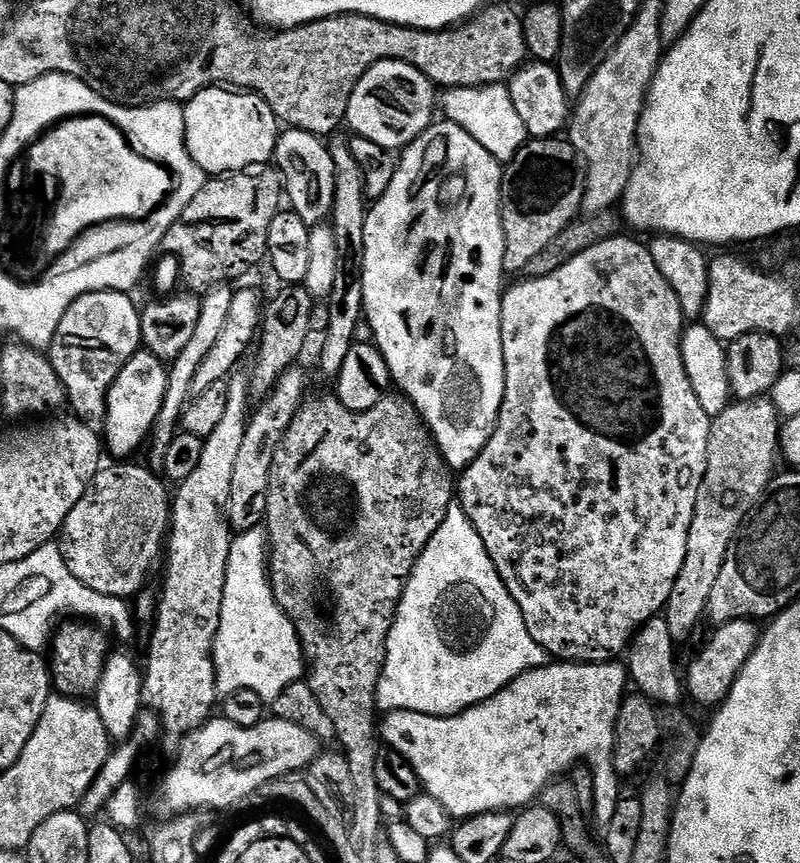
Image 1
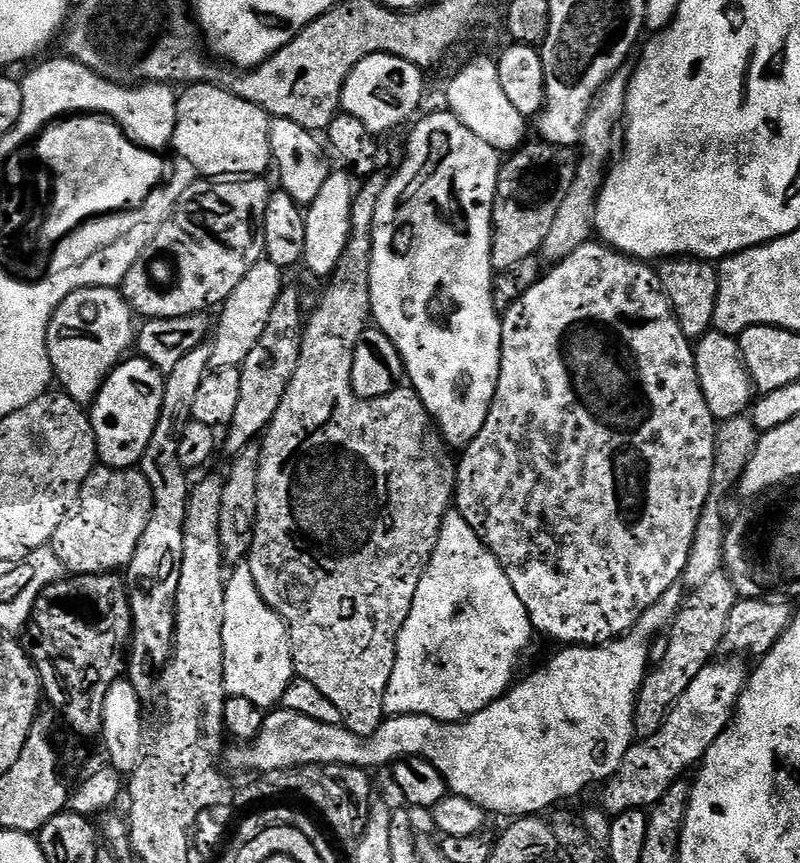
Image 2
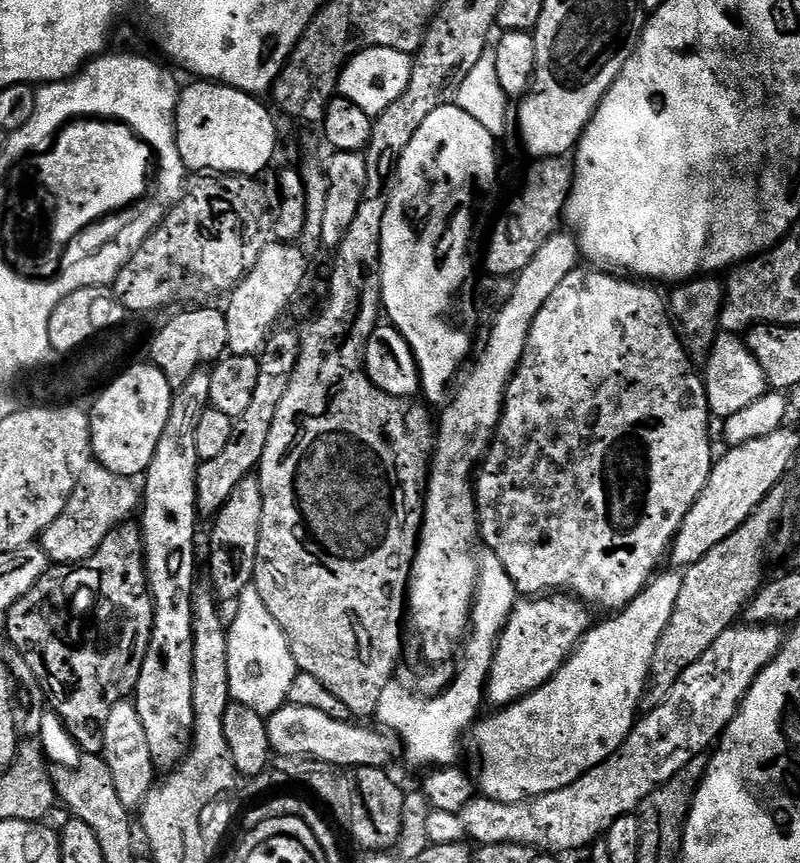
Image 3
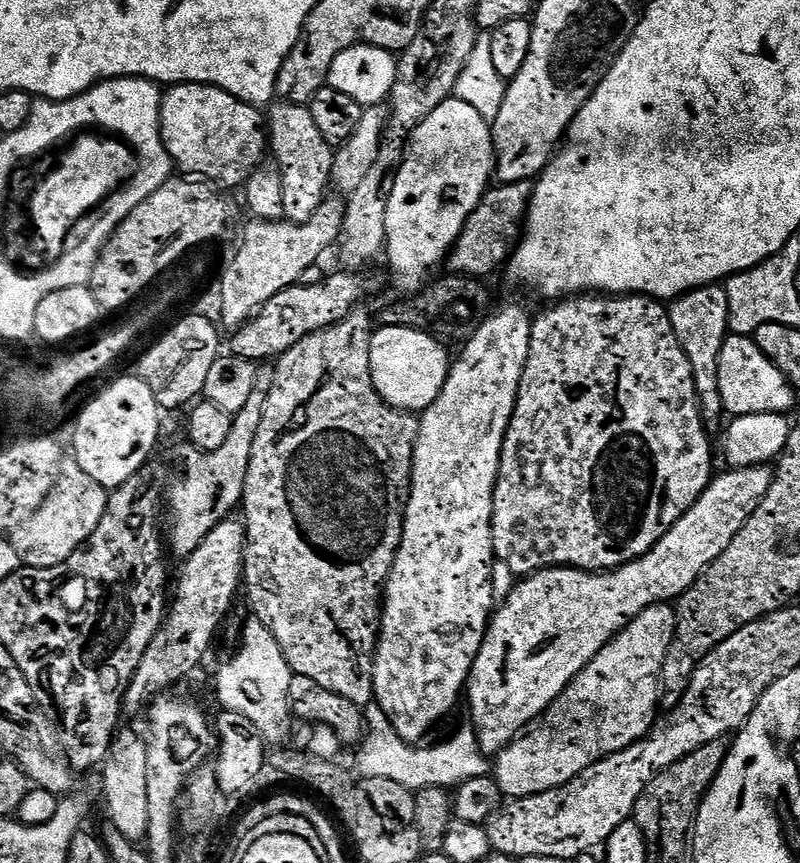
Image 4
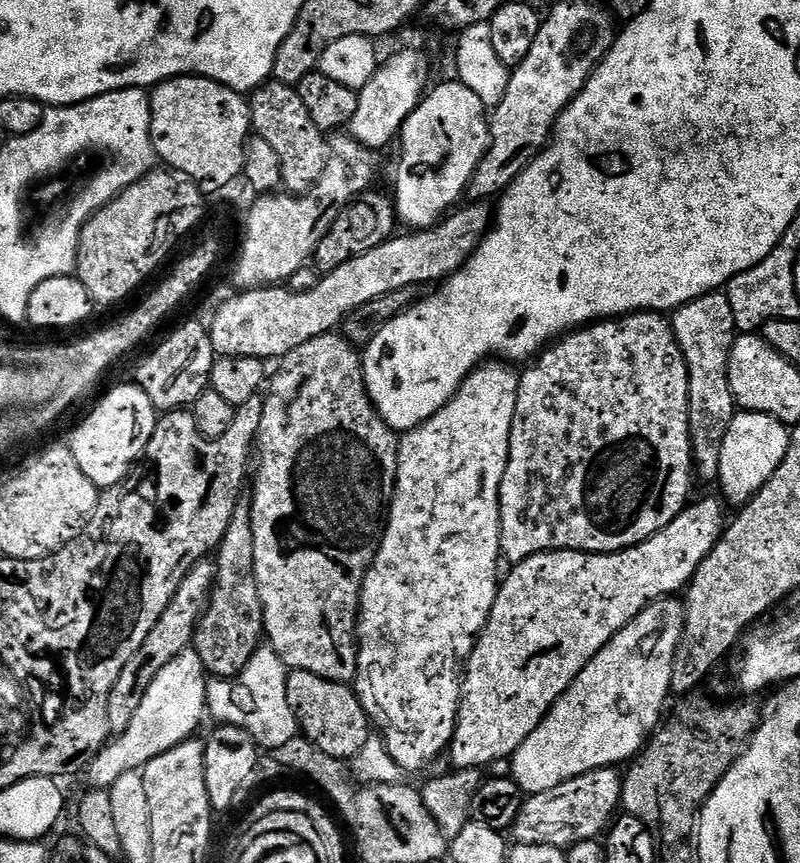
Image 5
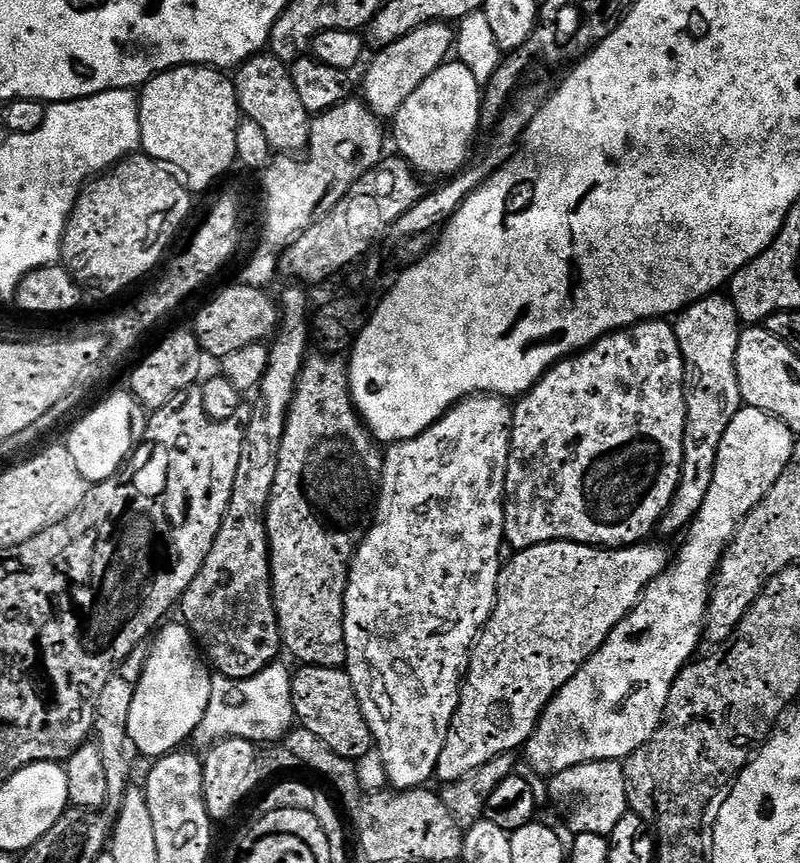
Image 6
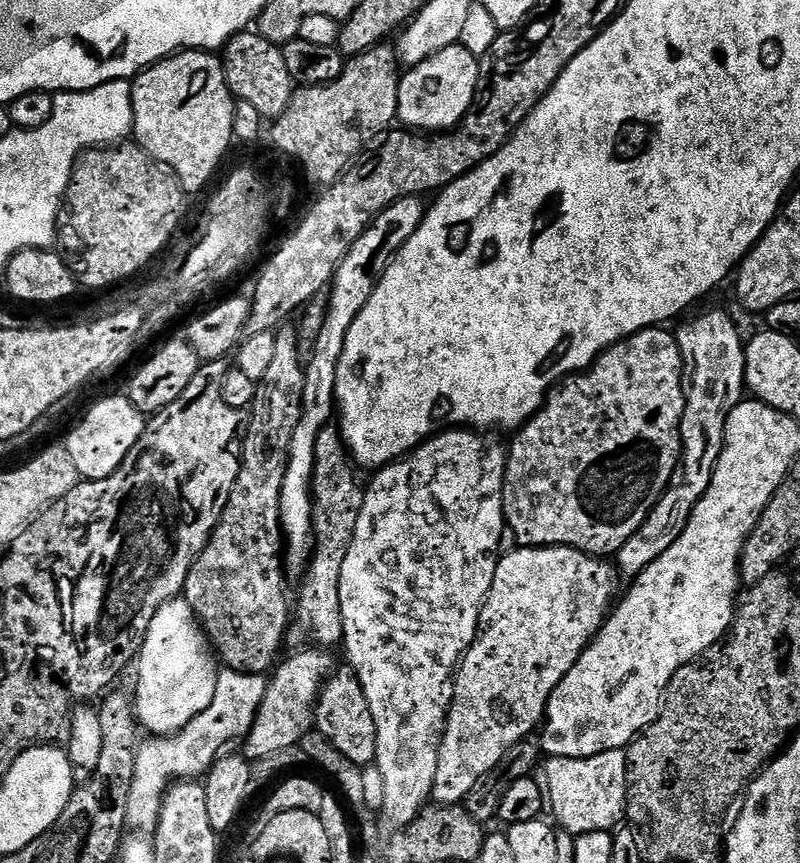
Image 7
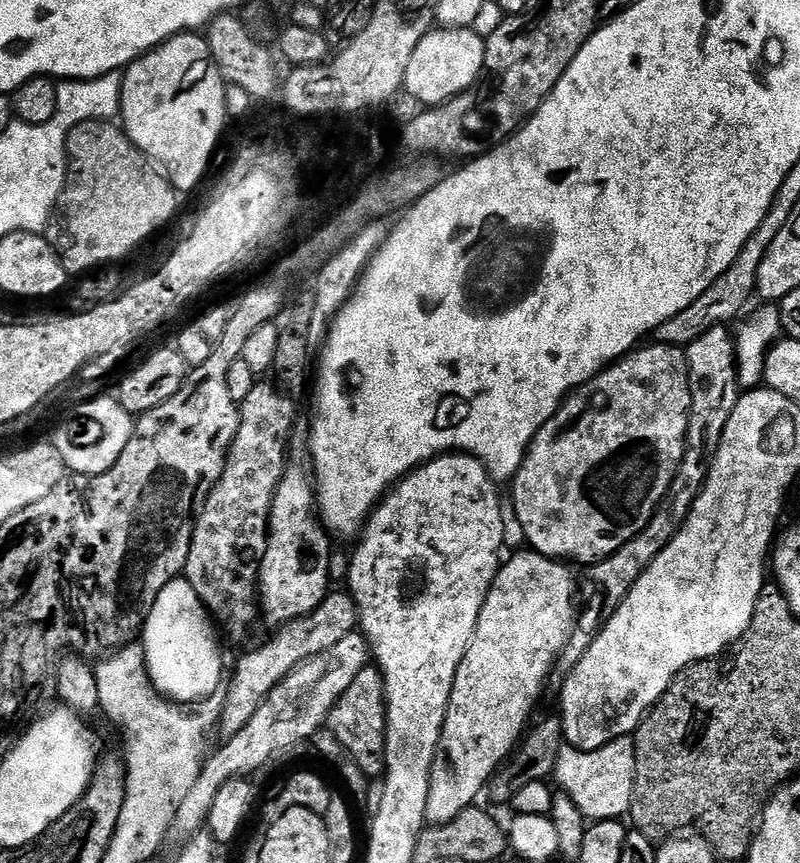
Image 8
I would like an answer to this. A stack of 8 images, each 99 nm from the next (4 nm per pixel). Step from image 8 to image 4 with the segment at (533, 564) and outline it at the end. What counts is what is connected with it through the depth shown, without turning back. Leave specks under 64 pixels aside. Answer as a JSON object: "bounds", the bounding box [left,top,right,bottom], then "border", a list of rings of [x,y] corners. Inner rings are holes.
{"bounds":[466,466,773,754],"border":[[[753,466],[751,468],[732,468],[721,474],[713,475],[708,488],[694,502],[694,506],[690,506],[690,510],[686,510],[686,514],[682,514],[682,518],[678,518],[678,522],[674,522],[674,526],[668,533],[661,538],[658,543],[653,546],[644,556],[631,560],[629,564],[623,564],[621,568],[614,568],[602,572],[588,572],[585,568],[566,568],[557,566],[554,568],[543,568],[540,572],[534,572],[531,576],[525,576],[513,587],[509,596],[503,597],[504,604],[495,609],[492,619],[488,622],[488,633],[484,635],[484,641],[480,647],[478,658],[472,667],[472,673],[468,675],[468,683],[466,685],[466,704],[468,700],[468,712],[472,715],[471,727],[476,734],[476,740],[480,743],[481,753],[499,754],[503,748],[507,748],[513,740],[517,739],[539,717],[551,704],[557,700],[566,690],[566,686],[578,675],[588,663],[597,656],[605,646],[618,635],[618,633],[631,622],[636,616],[640,616],[646,609],[652,608],[656,604],[675,601],[683,596],[686,589],[708,569],[708,565],[712,564],[726,550],[726,546],[730,546],[730,542],[734,542],[734,538],[738,534],[738,530],[742,530],[742,526],[746,526],[746,522],[750,518],[750,514],[754,514],[754,510],[762,502],[762,498],[766,494],[766,490],[770,490],[772,485],[773,469],[768,466]]]}

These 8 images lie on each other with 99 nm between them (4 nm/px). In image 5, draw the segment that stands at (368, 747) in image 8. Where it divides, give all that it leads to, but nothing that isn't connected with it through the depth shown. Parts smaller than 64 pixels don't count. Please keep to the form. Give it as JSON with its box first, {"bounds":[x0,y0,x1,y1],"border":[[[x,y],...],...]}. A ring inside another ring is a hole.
{"bounds":[286,670,374,761],"border":[[[292,670],[286,682],[286,702],[290,702],[290,710],[302,736],[331,758],[355,761],[358,750],[362,750],[369,736],[373,735],[374,725],[368,719],[355,687],[347,683],[318,678],[318,674],[306,670]]]}

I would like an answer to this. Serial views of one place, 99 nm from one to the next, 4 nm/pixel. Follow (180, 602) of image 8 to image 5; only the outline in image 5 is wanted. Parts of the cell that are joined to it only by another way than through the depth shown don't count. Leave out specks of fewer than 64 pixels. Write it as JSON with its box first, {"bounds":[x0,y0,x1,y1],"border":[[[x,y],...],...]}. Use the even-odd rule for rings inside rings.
{"bounds":[86,650,209,790],"border":[[[185,650],[172,659],[169,664],[162,666],[162,670],[146,690],[142,706],[138,706],[138,714],[134,714],[130,726],[125,732],[119,733],[115,739],[105,744],[103,750],[88,765],[86,777],[88,776],[89,785],[107,790],[114,782],[118,782],[118,778],[122,778],[122,774],[143,769],[145,764],[158,758],[158,754],[166,754],[166,750],[178,746],[183,740],[195,737],[197,735],[196,727],[203,722],[204,716],[206,720],[208,682],[209,677],[204,671],[202,658],[198,658],[198,654],[194,650]]]}

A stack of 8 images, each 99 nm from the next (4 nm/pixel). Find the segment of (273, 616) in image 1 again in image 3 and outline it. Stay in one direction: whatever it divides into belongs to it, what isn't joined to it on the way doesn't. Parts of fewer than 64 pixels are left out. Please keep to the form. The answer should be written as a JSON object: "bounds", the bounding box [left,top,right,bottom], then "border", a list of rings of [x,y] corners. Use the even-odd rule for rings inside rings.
{"bounds":[227,590,298,718],"border":[[[254,590],[239,593],[240,605],[236,617],[227,625],[228,690],[237,704],[245,704],[267,718],[288,703],[290,682],[298,674],[294,658],[288,649],[286,634],[274,622],[272,615]]]}

